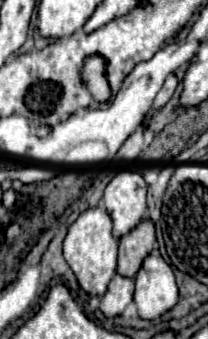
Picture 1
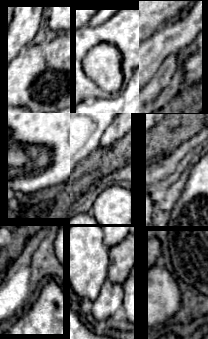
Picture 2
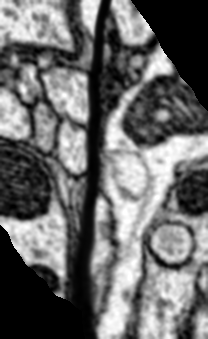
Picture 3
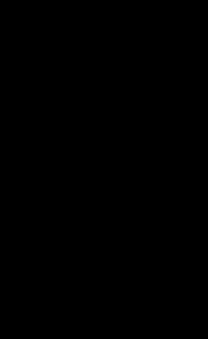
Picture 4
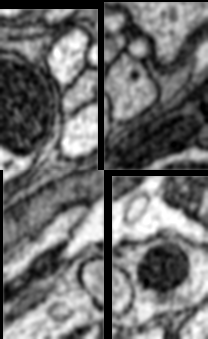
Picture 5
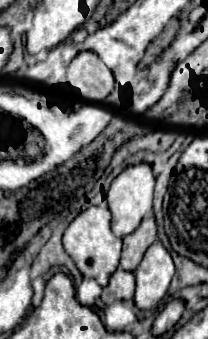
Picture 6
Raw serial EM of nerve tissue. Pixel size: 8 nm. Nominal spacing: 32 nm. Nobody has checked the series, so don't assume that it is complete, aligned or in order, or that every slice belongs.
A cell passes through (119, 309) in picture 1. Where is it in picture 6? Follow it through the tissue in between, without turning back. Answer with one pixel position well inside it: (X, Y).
(122, 287)

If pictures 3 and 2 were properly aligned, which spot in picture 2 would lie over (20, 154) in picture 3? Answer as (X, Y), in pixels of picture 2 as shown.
(177, 258)

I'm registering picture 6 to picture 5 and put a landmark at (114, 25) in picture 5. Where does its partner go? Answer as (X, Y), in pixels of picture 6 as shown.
(117, 313)

